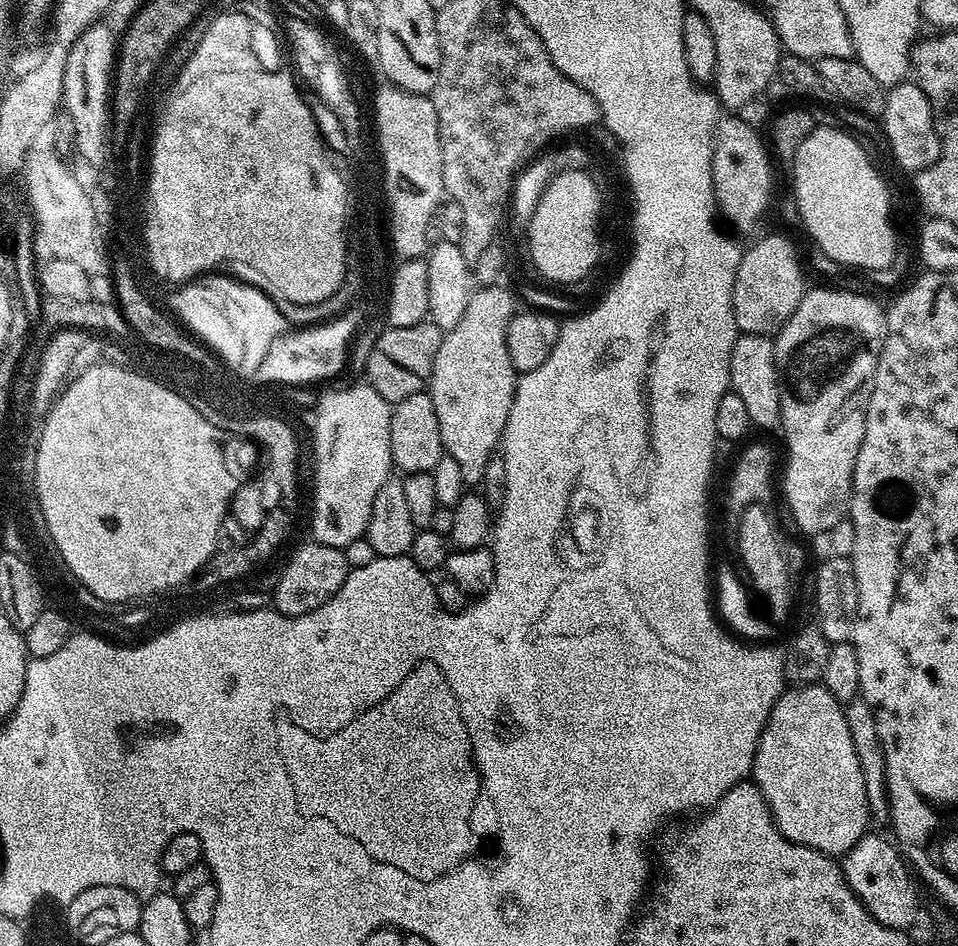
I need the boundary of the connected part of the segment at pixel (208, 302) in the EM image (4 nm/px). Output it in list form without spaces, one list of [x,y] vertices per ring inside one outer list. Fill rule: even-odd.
[[[204,280],[204,284],[200,284],[198,281],[194,282],[193,285],[187,287],[186,290],[179,294],[178,298],[175,299],[174,303],[175,315],[178,314],[182,319],[188,323],[188,328],[193,337],[199,338],[217,357],[222,361],[223,367],[229,372],[237,372],[240,376],[252,376],[255,377],[259,373],[260,367],[262,366],[262,358],[266,358],[266,350],[270,350],[270,346],[278,337],[284,335],[285,332],[289,331],[290,325],[286,317],[284,317],[278,310],[275,299],[269,296],[267,292],[261,290],[259,287],[253,286],[251,283],[247,284],[245,288],[236,288],[236,284],[228,284],[228,280]]]

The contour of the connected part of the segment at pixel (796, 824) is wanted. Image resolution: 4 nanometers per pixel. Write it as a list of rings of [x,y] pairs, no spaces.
[[[819,683],[792,686],[780,693],[756,743],[750,776],[768,803],[780,833],[795,844],[842,858],[869,831],[866,782],[862,778],[862,766],[858,766],[858,754],[854,754],[854,738],[850,738],[844,708]]]

